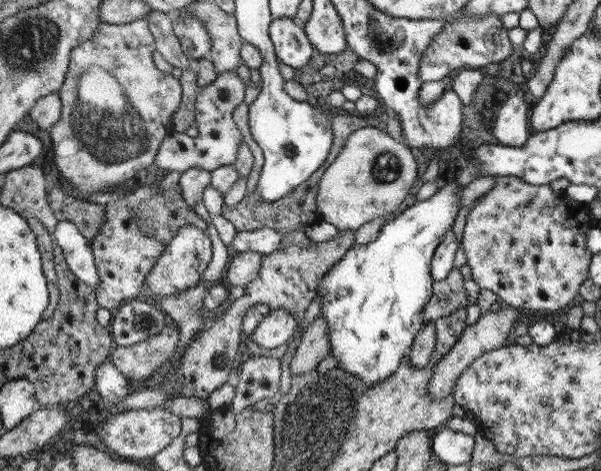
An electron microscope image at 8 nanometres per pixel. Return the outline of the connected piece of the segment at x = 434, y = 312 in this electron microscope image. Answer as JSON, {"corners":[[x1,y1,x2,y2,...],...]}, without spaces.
{"corners":[[452,267,452,273,440,283,432,283,432,295,428,297,428,303,420,311,420,317,424,323,434,323,440,317,450,315,452,311,468,305,468,295,462,291,462,277,460,269]]}

